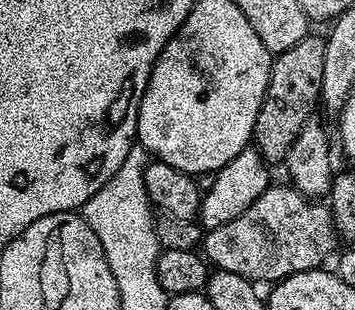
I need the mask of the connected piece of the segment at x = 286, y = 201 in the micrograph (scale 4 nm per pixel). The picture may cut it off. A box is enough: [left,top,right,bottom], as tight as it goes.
[201,185,337,283]

